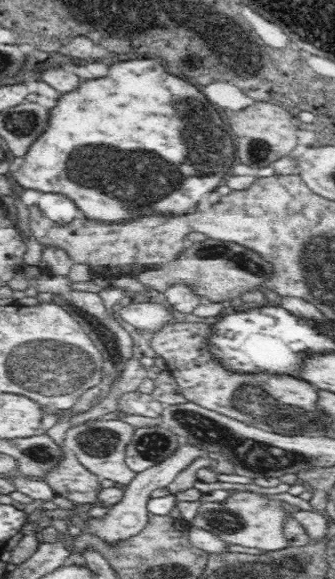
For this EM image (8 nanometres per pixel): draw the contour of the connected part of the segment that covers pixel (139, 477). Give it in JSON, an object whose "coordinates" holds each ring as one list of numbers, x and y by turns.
{"coordinates":[[187,443,186,445,179,446,177,451,173,452,163,462,159,462,156,466,151,466,151,468,137,473,132,482,125,488,121,502,111,505,111,508,102,518,89,517,86,519,85,525,88,527,88,531,94,532,94,535,97,535,97,537,109,544,120,544,125,539,137,536,139,532,145,529,149,521,147,503,151,499,151,493,157,489,165,489,179,472,187,468,193,460,204,456,207,456,207,453]]}

